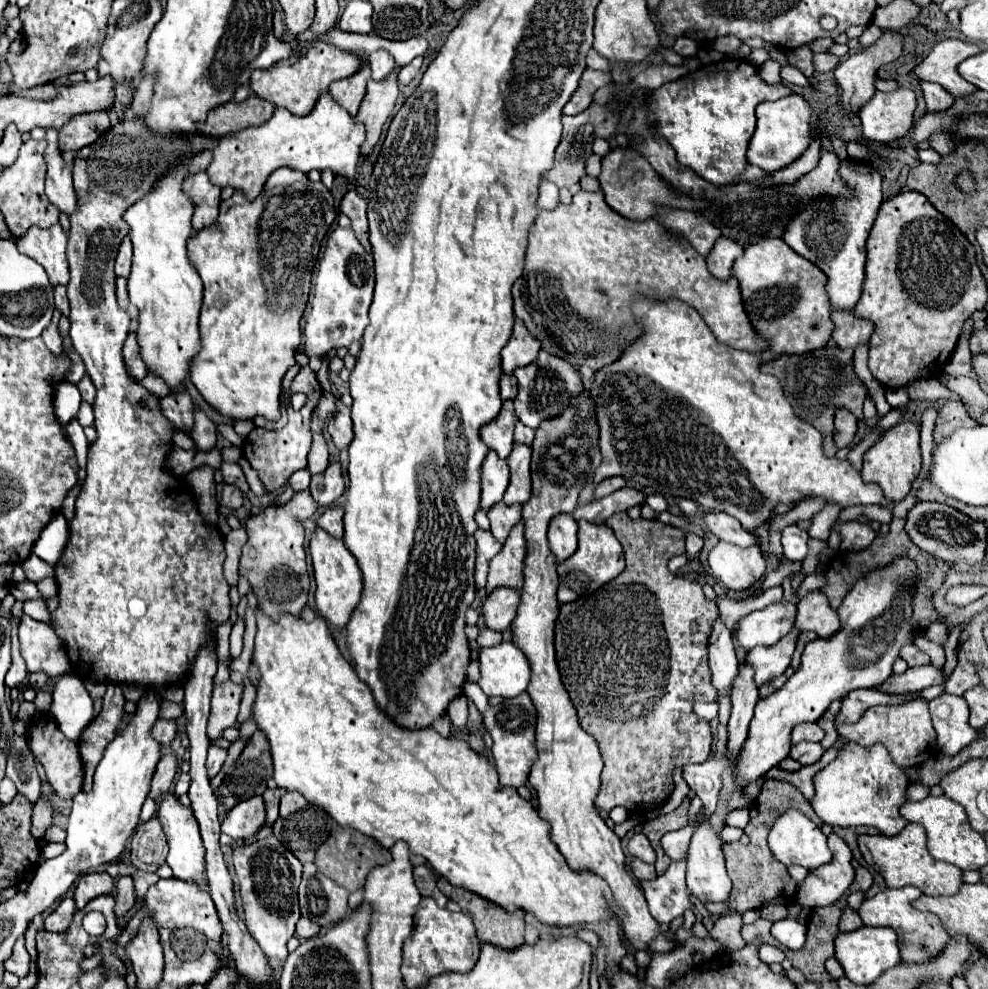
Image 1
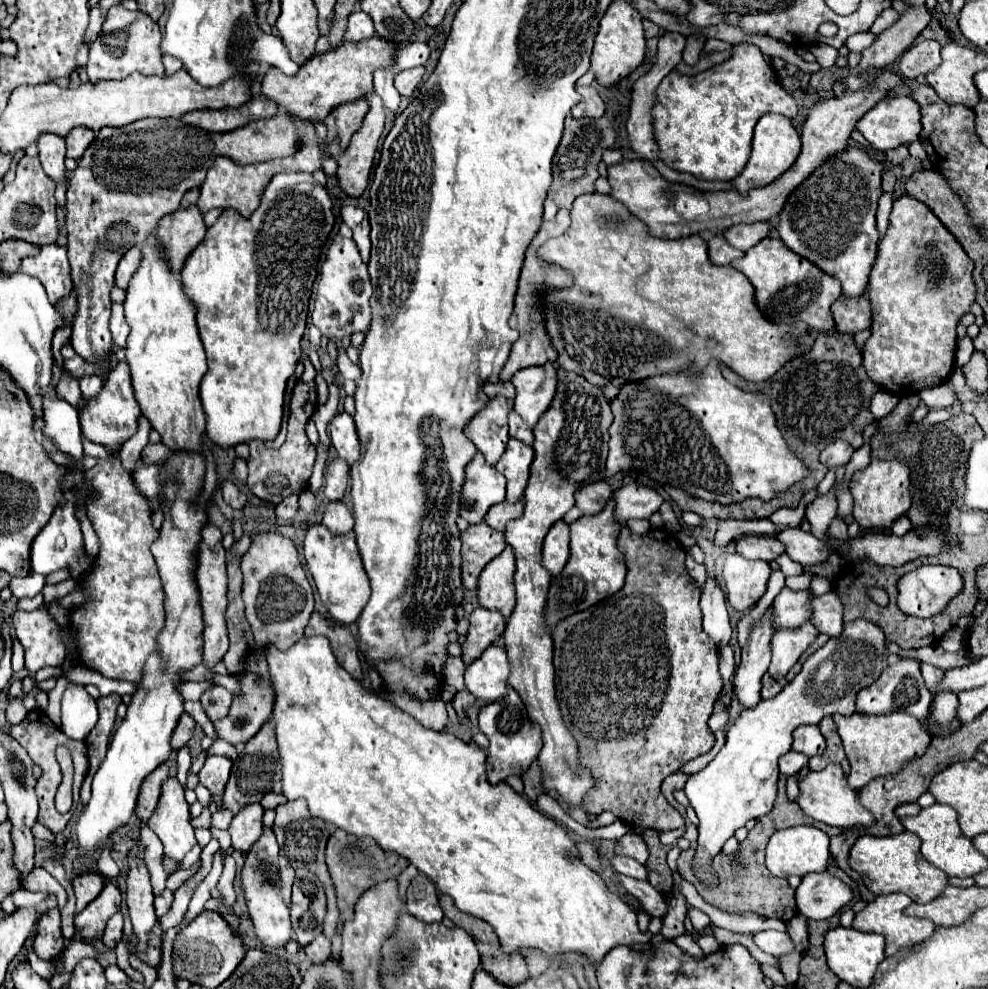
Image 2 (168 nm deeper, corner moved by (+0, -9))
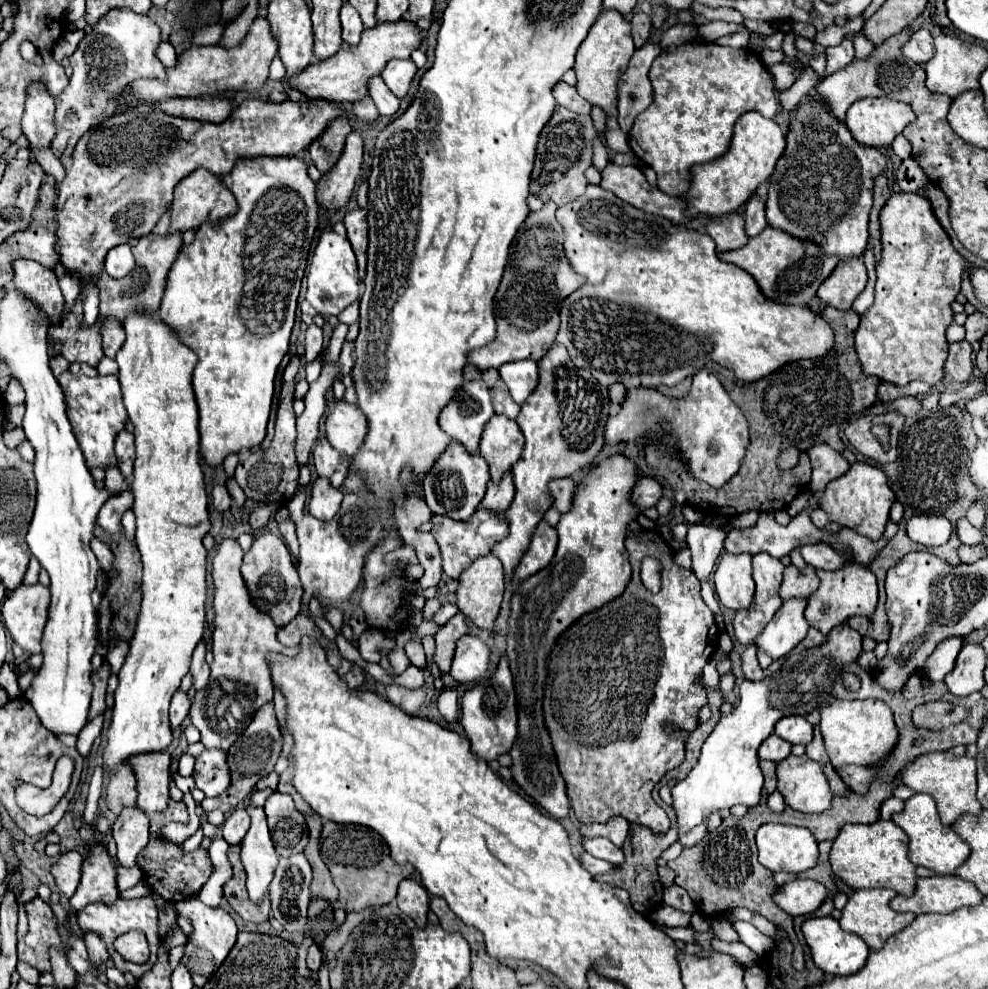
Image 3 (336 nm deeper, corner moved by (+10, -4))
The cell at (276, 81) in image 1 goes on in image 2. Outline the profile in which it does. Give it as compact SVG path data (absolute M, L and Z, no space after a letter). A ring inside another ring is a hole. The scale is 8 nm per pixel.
M378 36L360 42L342 42L342 46L334 50L316 54L294 76L284 76L278 68L266 70L262 80L262 94L278 102L278 106L286 108L290 116L322 122L328 112L332 112L332 108L360 100L374 92L372 74L380 68L392 68L392 56L396 56L396 48L398 44L388 44L388 40L380 40Z

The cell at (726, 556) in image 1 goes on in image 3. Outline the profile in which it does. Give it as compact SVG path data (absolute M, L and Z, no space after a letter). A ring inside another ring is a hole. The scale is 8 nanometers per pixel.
M722 553L714 571L718 599L728 609L744 609L754 599L752 557L748 553Z

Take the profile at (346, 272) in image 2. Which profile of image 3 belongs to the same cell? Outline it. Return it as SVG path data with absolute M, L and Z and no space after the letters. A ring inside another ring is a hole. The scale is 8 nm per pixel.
M324 231L312 255L312 265L308 271L308 303L322 315L324 319L332 315L340 315L348 305L358 301L360 297L360 281L358 281L358 267L354 259L354 251L350 241L334 231Z

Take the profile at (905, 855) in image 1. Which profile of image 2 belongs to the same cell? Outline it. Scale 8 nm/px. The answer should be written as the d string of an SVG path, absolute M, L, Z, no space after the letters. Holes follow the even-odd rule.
M902 832L894 836L860 836L854 846L850 848L850 858L848 864L852 870L856 870L866 888L872 894L890 894L890 892L902 892L906 896L912 896L914 902L926 904L942 894L942 890L948 886L948 876L940 870L934 868L924 860L920 854L920 838L912 832Z

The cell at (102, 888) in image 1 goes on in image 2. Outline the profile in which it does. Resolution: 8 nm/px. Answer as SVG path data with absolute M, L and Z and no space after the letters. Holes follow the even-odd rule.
M98 872L80 874L72 880L72 888L74 888L74 896L76 896L76 908L80 912L100 894L100 890L104 888L104 878Z

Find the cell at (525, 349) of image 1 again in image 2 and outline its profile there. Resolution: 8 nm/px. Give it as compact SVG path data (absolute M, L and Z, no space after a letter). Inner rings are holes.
M560 208L556 218L552 222L542 222L542 228L540 232L536 234L536 238L532 240L532 244L528 246L526 250L526 260L524 260L524 266L522 266L522 274L520 274L520 282L518 282L518 292L516 292L516 300L514 300L514 312L510 316L510 326L516 328L520 332L520 338L512 344L512 350L510 350L510 356L500 372L500 382L508 382L518 370L522 368L528 368L528 366L542 366L546 362L556 362L558 358L558 352L556 348L552 348L552 342L550 342L550 336L544 328L544 302L542 302L542 296L544 292L548 292L548 288L570 288L574 284L574 276L556 266L556 264L544 264L536 250L552 236L560 236L564 234L566 230L570 228L570 216L568 216L568 210L566 208Z

